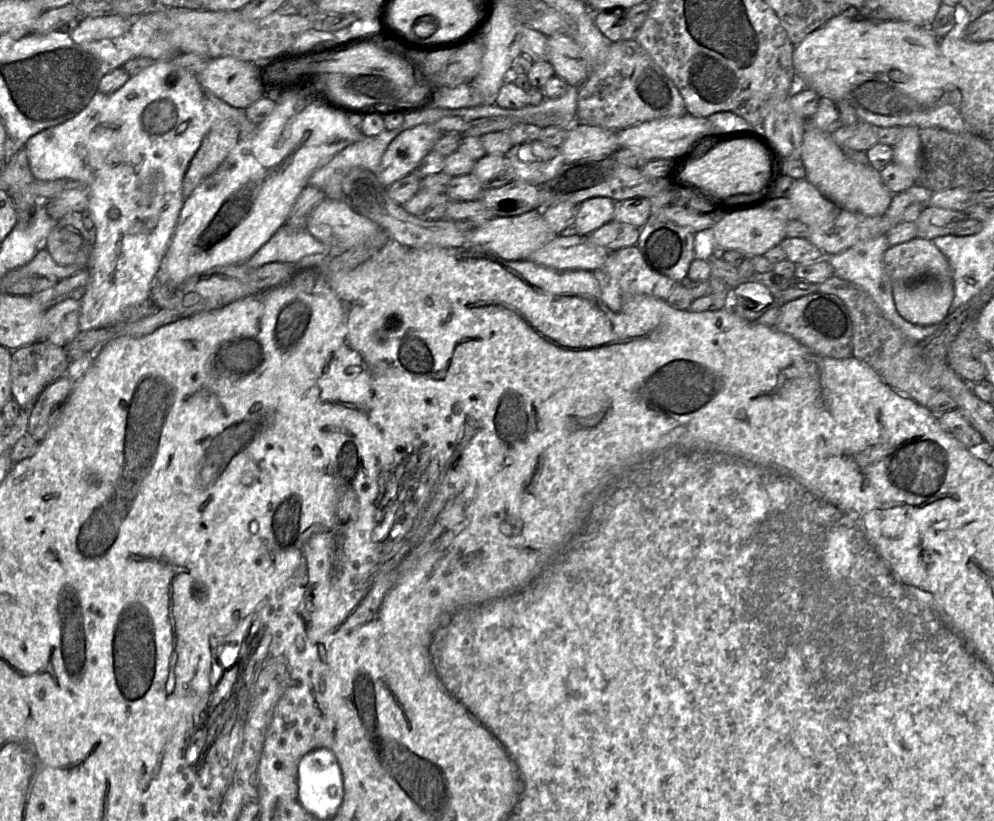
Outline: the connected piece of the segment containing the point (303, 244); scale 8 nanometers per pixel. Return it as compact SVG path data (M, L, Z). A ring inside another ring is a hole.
M283 225L251 258L242 263L250 268L281 262L298 264L306 256L323 253L328 246L306 229L293 231Z

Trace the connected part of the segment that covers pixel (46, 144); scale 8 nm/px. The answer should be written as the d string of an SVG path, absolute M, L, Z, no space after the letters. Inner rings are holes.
M160 60L131 76L129 80L115 92L111 94L97 92L86 108L73 119L63 124L47 128L35 134L26 142L24 150L27 153L31 173L36 179L42 181L71 180L80 182L86 186L89 193L89 202L86 212L88 212L95 225L95 242L87 268L84 269L87 270L89 279L86 285L86 291L80 299L79 331L112 326L128 319L128 315L131 315L135 309L142 305L149 305L152 284L156 279L157 272L167 252L181 209L185 202L182 195L182 184L186 170L198 151L203 138L216 122L222 120L232 120L236 123L240 132L240 139L242 137L250 137L257 129L257 125L250 122L246 117L245 110L228 105L204 88L197 74L177 66L172 63L172 61Z

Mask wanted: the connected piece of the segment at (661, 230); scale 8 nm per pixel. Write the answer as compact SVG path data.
M651 213L641 227L636 245L651 269L673 279L676 283L687 280L690 264L695 259L694 233L690 230L669 221L661 221Z

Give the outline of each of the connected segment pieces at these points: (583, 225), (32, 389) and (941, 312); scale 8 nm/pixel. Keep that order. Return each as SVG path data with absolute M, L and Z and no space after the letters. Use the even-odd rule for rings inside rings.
M593 197L581 202L570 232L588 236L613 220L614 207L615 201L607 197Z
M39 340L13 350L11 357L11 393L21 408L33 407L46 386L65 375L71 363L66 348Z
M952 278L893 284L897 312L906 321L919 326L941 323L950 314L954 293Z

